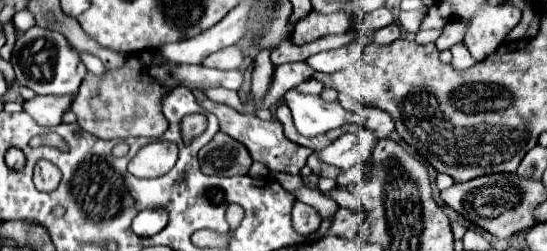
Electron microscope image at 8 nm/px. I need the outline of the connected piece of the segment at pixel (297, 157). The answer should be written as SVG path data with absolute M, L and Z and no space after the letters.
M202 91L196 93L198 97L198 103L202 107L206 107L208 111L212 111L218 121L220 121L220 129L222 133L234 137L236 141L240 141L252 155L254 161L260 161L264 163L270 171L280 171L280 173L290 173L290 175L298 175L300 169L306 165L306 159L310 157L312 149L308 147L302 147L302 145L296 145L292 143L290 139L284 137L282 133L282 123L276 119L276 121L262 121L254 115L244 115L244 113L238 113L236 109L228 107L228 105L222 105L222 103L216 103L216 101L210 101L206 95L202 95Z

